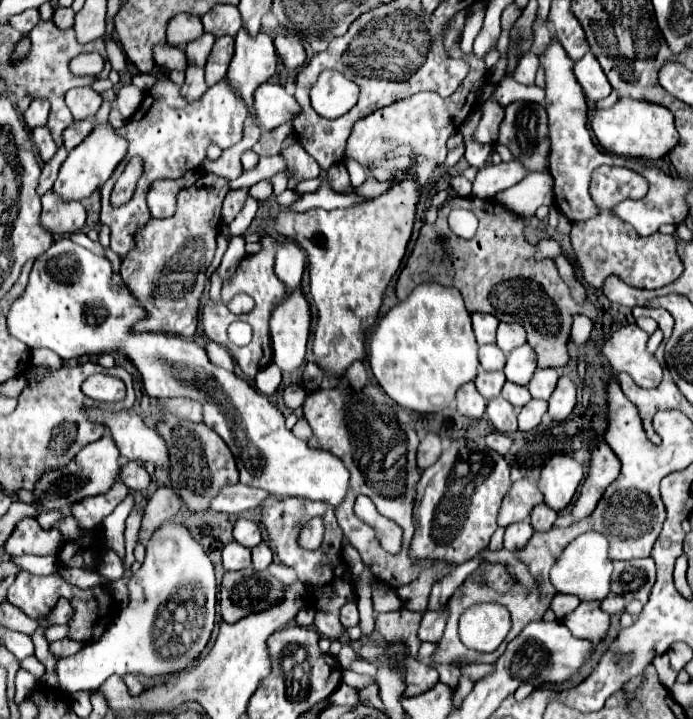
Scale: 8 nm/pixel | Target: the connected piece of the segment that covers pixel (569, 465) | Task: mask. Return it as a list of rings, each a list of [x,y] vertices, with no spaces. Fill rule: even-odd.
[[[553,455],[541,469],[539,489],[545,495],[545,503],[561,511],[573,499],[583,479],[583,465],[571,455]]]

